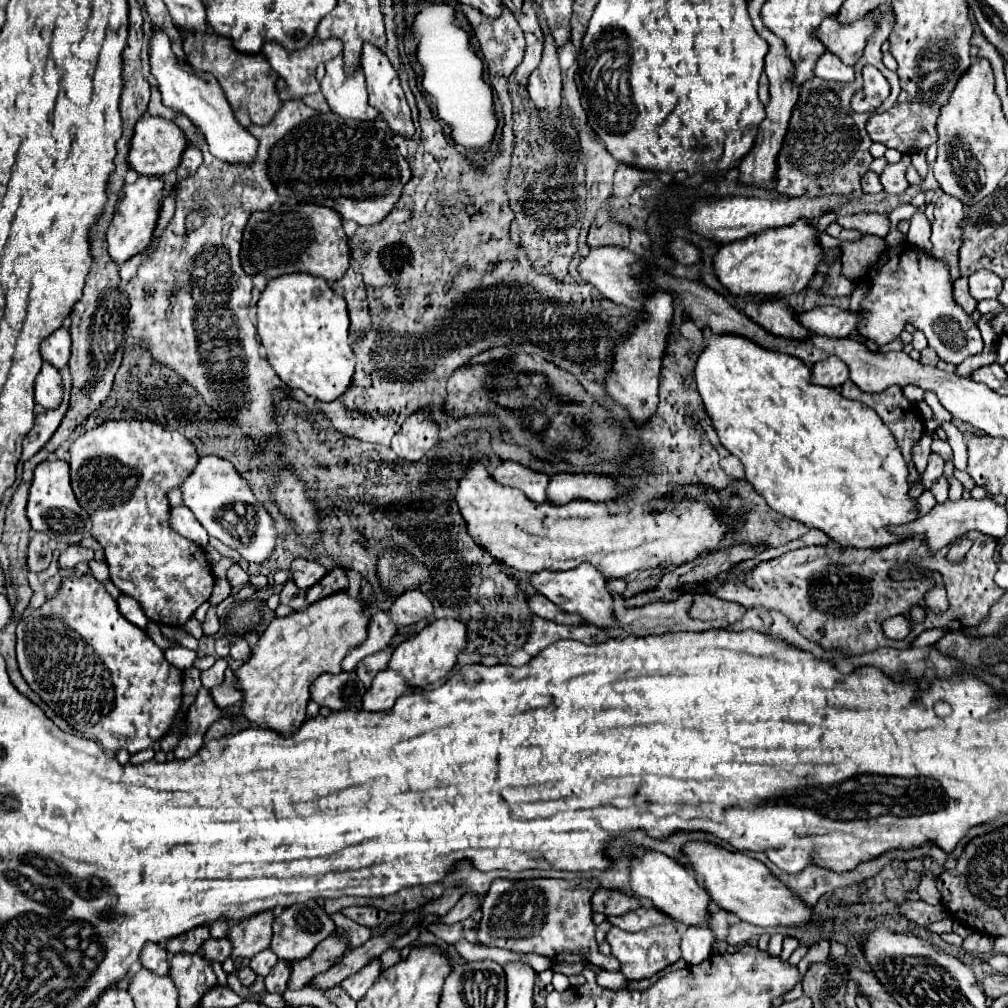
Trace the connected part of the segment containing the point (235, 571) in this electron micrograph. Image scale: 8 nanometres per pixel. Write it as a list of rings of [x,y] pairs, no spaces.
[[[234,564],[234,566],[228,570],[228,582],[230,582],[234,588],[246,586],[248,580],[250,580],[250,576],[246,574],[246,570],[242,570],[240,564]]]

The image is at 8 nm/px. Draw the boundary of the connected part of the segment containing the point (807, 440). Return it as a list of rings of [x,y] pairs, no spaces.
[[[702,328],[702,336],[704,336],[704,348],[698,354],[698,362],[696,362],[696,384],[698,384],[698,392],[702,396],[706,414],[712,420],[712,426],[722,442],[722,446],[738,456],[744,464],[746,470],[746,480],[754,486],[754,490],[758,490],[768,506],[772,506],[772,510],[798,520],[806,526],[814,526],[820,528],[822,532],[826,532],[836,544],[840,546],[854,546],[854,548],[878,548],[878,546],[888,546],[892,542],[898,542],[896,536],[892,536],[886,528],[888,524],[906,524],[910,520],[916,518],[916,508],[914,508],[914,500],[908,498],[908,466],[900,454],[900,448],[894,440],[894,436],[890,434],[890,430],[884,426],[882,418],[866,404],[858,402],[858,400],[846,400],[838,390],[828,388],[828,386],[818,386],[812,384],[810,378],[810,368],[804,366],[804,362],[800,362],[798,358],[792,358],[790,354],[780,354],[768,348],[762,348],[760,344],[752,342],[750,338],[744,338],[740,334],[714,334],[708,328]]]

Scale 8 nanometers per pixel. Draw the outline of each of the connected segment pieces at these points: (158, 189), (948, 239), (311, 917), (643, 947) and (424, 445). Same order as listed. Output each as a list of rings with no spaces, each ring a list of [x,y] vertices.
[[[140,176],[134,184],[126,184],[122,188],[122,198],[120,202],[124,202],[124,206],[116,208],[114,220],[108,228],[108,246],[110,246],[110,258],[116,264],[122,264],[126,260],[130,260],[132,256],[140,254],[142,250],[148,248],[150,240],[152,240],[152,232],[156,226],[156,218],[158,218],[158,210],[160,210],[160,202],[162,202],[162,178],[154,176]]]
[[[942,194],[934,206],[932,222],[932,256],[944,260],[950,268],[950,278],[956,280],[958,272],[958,248],[960,248],[960,228],[958,222],[964,216],[964,204],[950,194]]]
[[[310,900],[310,902],[304,902],[304,904],[292,904],[280,916],[276,916],[276,920],[274,920],[274,938],[272,938],[270,948],[276,952],[278,958],[302,960],[302,958],[308,958],[308,954],[312,954],[312,950],[322,940],[332,936],[334,932],[336,932],[334,920],[330,918],[330,914],[316,900]]]
[[[674,924],[652,926],[640,932],[626,932],[620,928],[612,928],[606,940],[612,946],[612,956],[620,960],[620,972],[628,980],[650,978],[680,958],[680,948],[678,948],[680,934]]]
[[[416,412],[408,416],[392,438],[390,448],[404,460],[416,462],[420,460],[436,442],[438,442],[438,424],[426,412]]]

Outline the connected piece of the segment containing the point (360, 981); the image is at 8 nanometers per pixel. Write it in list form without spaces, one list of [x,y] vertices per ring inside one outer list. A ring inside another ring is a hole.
[[[374,958],[370,964],[366,964],[360,972],[356,974],[350,974],[344,982],[342,982],[342,988],[354,998],[354,1000],[360,1000],[366,990],[376,982],[376,978],[380,978],[380,974],[384,972],[382,968],[382,960],[380,958]]]

